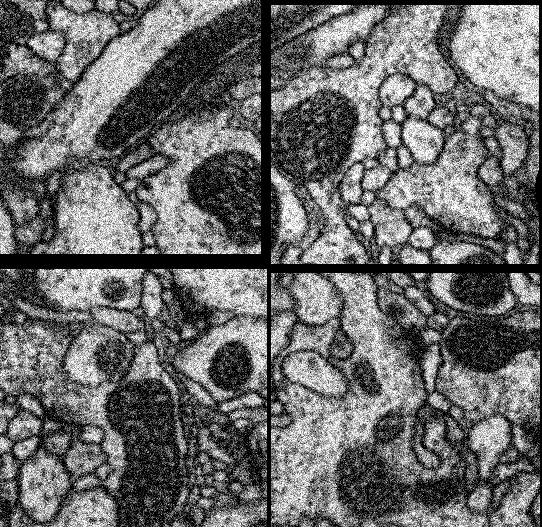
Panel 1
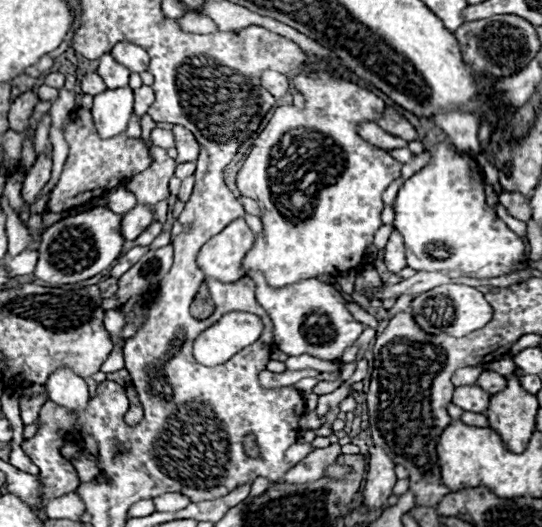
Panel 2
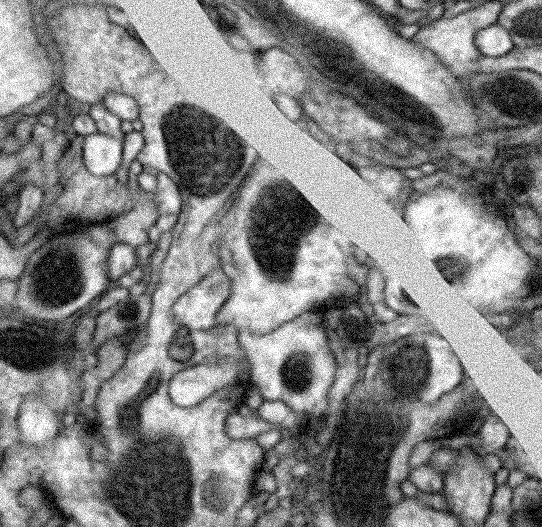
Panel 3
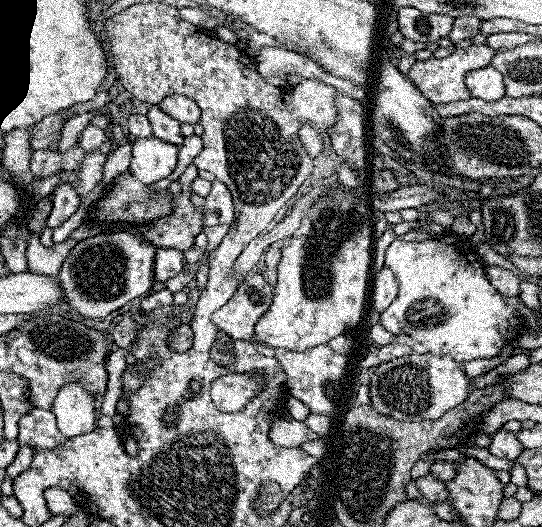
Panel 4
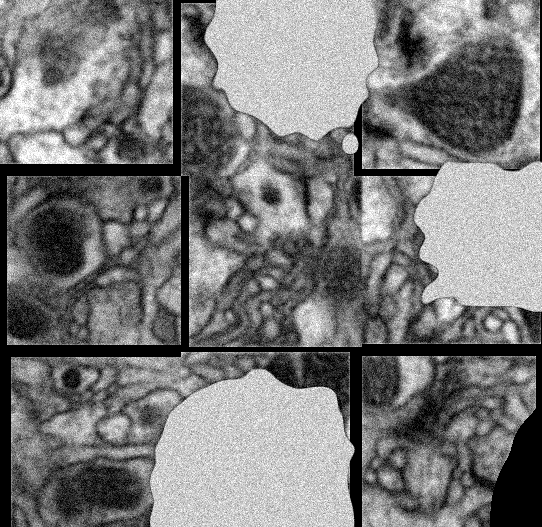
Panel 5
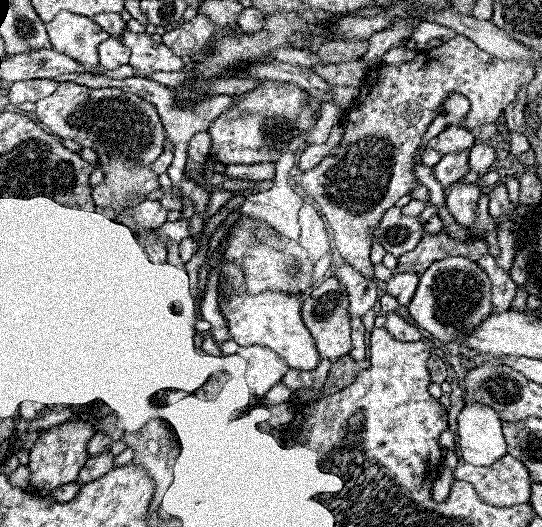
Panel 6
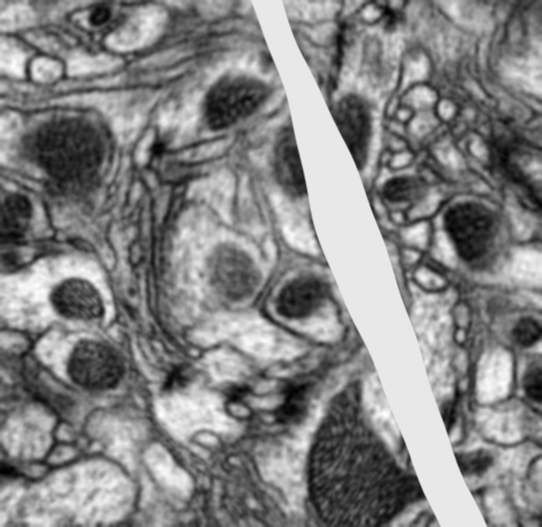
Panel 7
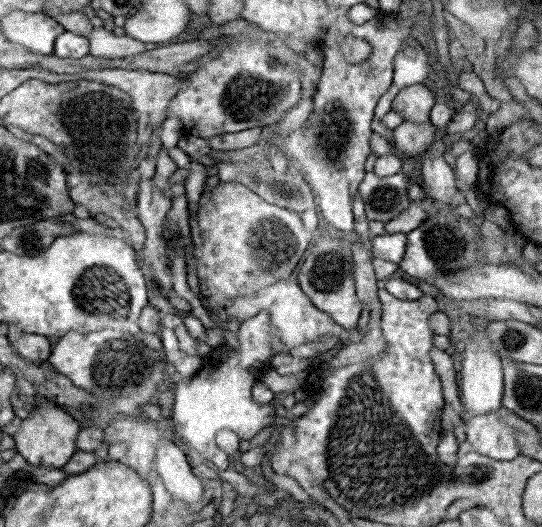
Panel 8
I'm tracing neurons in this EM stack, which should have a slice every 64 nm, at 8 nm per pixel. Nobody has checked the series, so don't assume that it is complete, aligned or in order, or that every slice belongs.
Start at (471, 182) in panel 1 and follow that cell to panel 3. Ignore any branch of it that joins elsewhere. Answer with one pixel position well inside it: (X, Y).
(85, 198)

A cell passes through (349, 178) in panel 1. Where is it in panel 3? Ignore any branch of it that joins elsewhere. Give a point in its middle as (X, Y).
(167, 201)

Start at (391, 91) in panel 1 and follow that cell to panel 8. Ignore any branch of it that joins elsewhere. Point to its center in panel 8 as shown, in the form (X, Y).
(414, 103)

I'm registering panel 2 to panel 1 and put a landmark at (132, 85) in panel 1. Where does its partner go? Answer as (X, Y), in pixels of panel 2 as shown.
(399, 44)

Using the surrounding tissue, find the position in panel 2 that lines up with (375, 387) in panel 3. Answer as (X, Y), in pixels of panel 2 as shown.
(402, 333)

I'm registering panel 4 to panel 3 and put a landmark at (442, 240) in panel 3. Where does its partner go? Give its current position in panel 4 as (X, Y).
(419, 285)

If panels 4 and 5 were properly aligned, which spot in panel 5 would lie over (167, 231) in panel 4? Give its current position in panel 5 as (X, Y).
(106, 202)

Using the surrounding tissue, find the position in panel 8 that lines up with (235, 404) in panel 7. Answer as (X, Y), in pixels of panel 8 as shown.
(259, 387)

